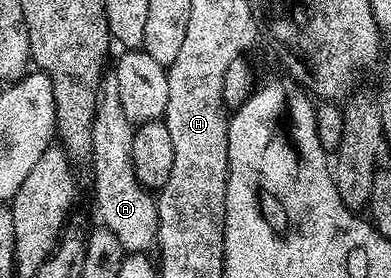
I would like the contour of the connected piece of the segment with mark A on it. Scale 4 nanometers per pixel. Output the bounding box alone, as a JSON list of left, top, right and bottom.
[91,77,157,253]

